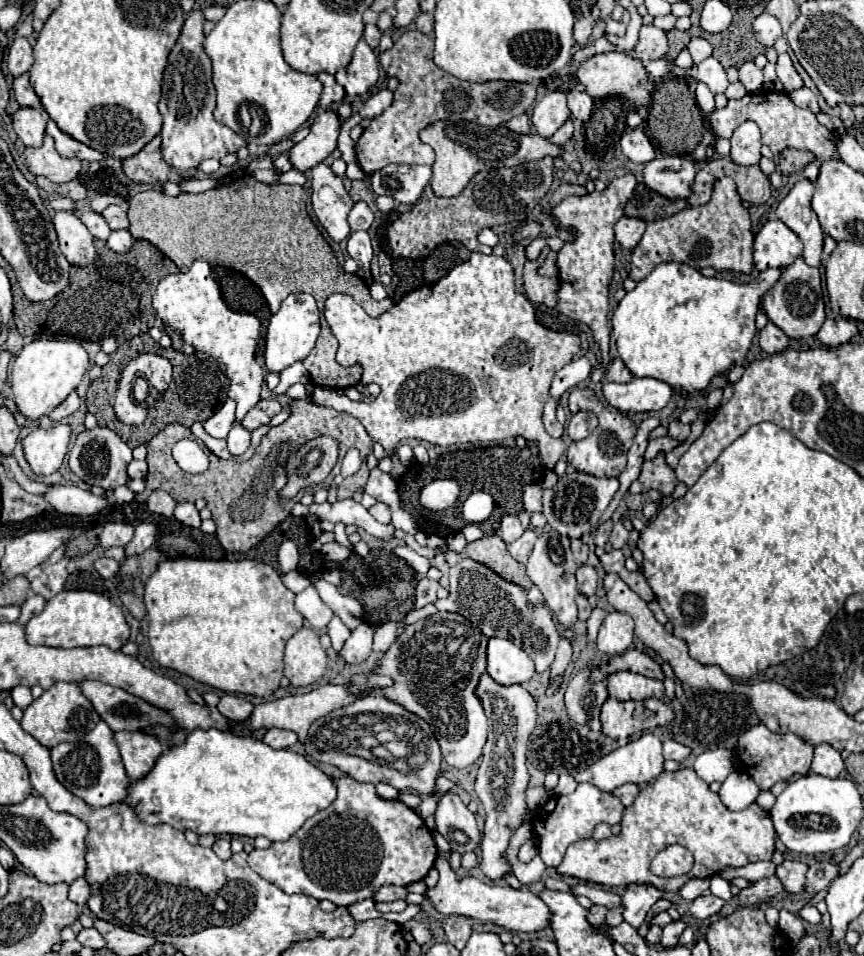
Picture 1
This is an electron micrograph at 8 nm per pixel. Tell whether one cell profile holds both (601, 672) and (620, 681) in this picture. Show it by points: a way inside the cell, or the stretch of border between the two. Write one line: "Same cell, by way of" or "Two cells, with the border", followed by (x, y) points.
Two cells, with the border (606, 681), (607, 676), (610, 673), (620, 671), (636, 672), (637, 674), (647, 676), (647, 678), (663, 681)

